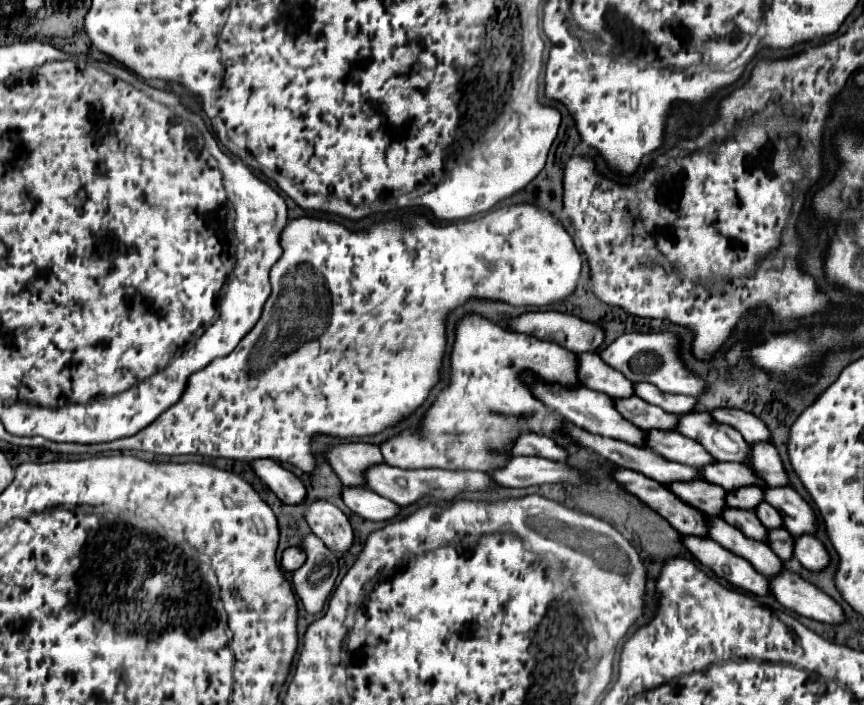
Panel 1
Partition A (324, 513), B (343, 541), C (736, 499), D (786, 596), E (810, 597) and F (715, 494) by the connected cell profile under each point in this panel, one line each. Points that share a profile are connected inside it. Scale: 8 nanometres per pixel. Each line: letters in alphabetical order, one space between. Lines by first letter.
A B
C
D E
F

